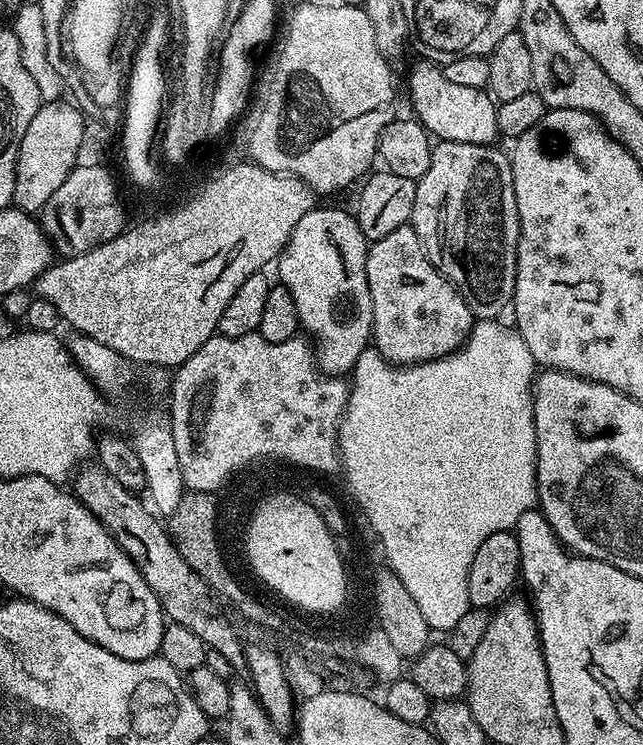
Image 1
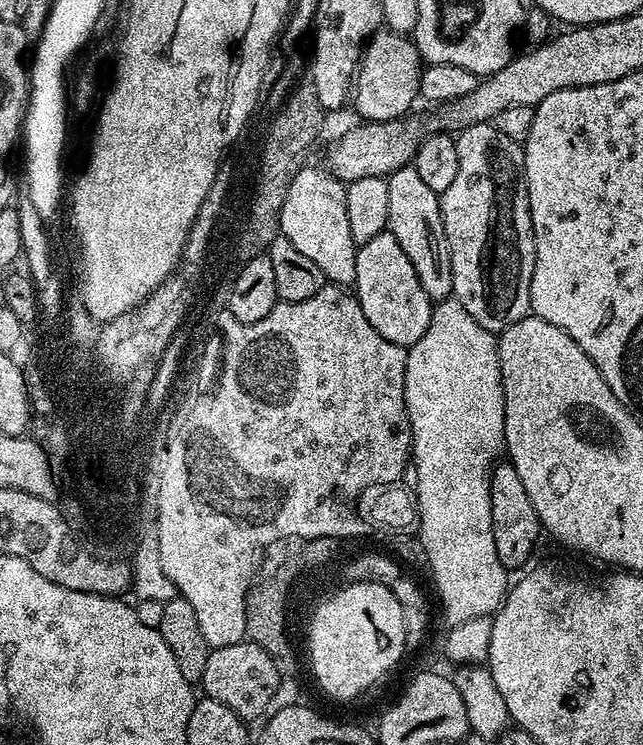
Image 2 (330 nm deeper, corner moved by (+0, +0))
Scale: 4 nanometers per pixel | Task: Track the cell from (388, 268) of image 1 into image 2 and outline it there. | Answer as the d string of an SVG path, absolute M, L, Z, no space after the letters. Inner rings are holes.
M414 166L400 168L387 177L387 181L390 190L387 231L398 238L398 246L402 246L406 258L414 262L418 282L422 282L422 290L426 290L430 299L434 302L449 299L452 296L452 267L438 193L426 186Z

